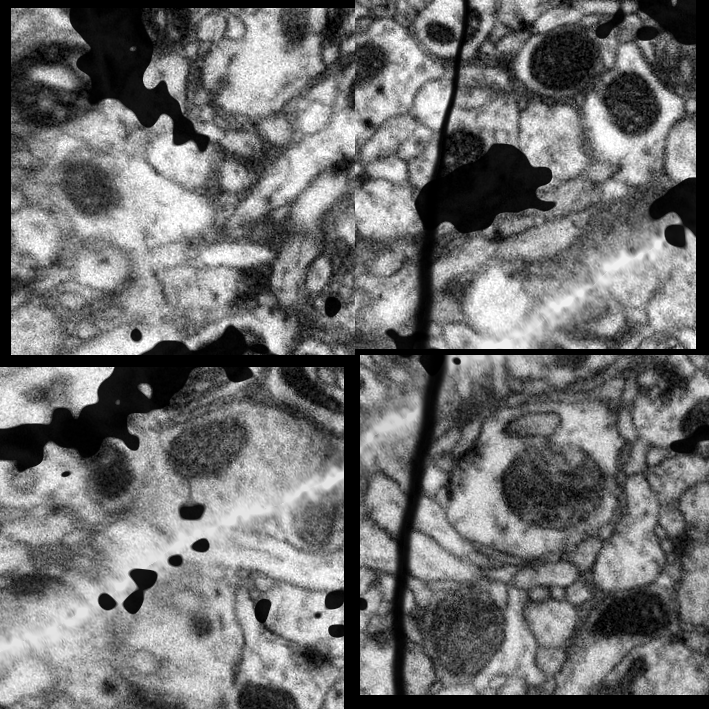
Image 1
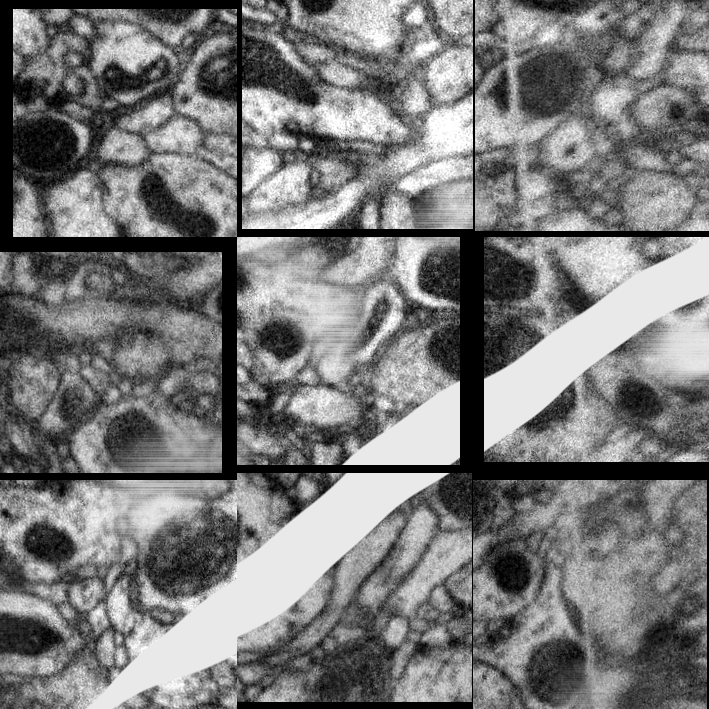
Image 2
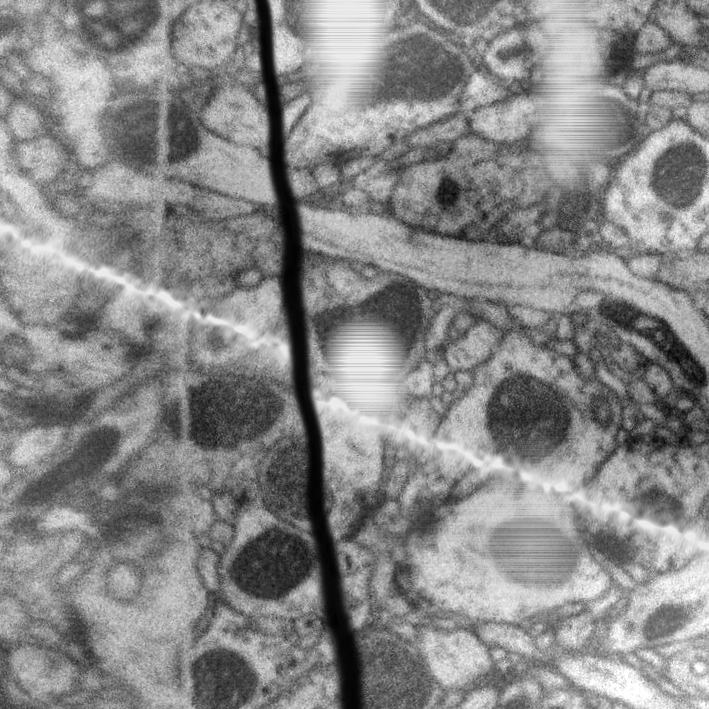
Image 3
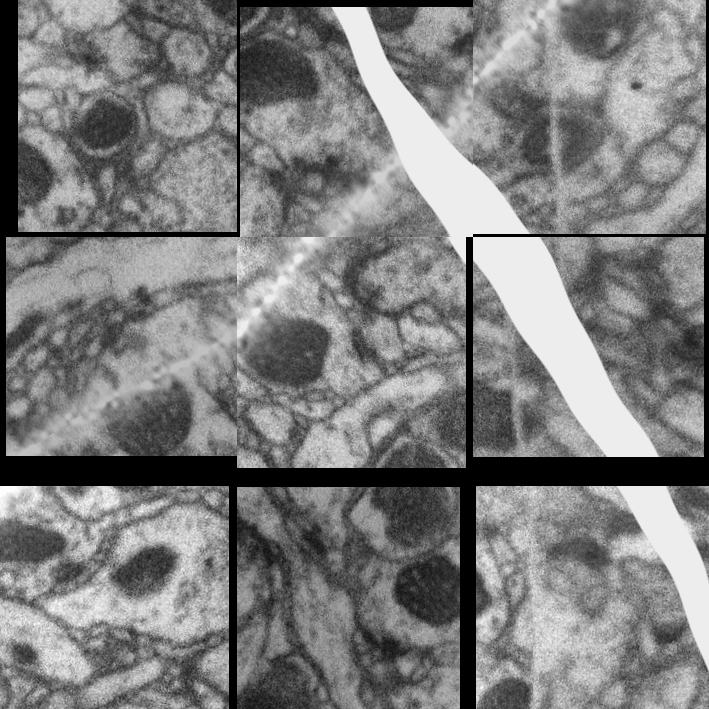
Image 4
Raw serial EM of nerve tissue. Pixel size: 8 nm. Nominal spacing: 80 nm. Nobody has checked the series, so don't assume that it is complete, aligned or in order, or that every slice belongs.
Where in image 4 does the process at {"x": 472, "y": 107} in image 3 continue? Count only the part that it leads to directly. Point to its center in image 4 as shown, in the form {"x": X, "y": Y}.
{"x": 221, "y": 90}

